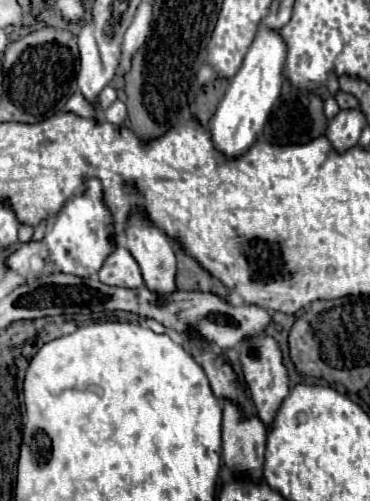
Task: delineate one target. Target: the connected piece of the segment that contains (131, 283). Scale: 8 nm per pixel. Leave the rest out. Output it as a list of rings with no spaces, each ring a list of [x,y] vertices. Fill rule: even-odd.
[[[120,246],[108,260],[104,262],[104,268],[100,270],[100,280],[110,286],[120,286],[120,288],[142,288],[144,278],[140,272],[138,262],[134,256],[128,252],[128,248]]]

